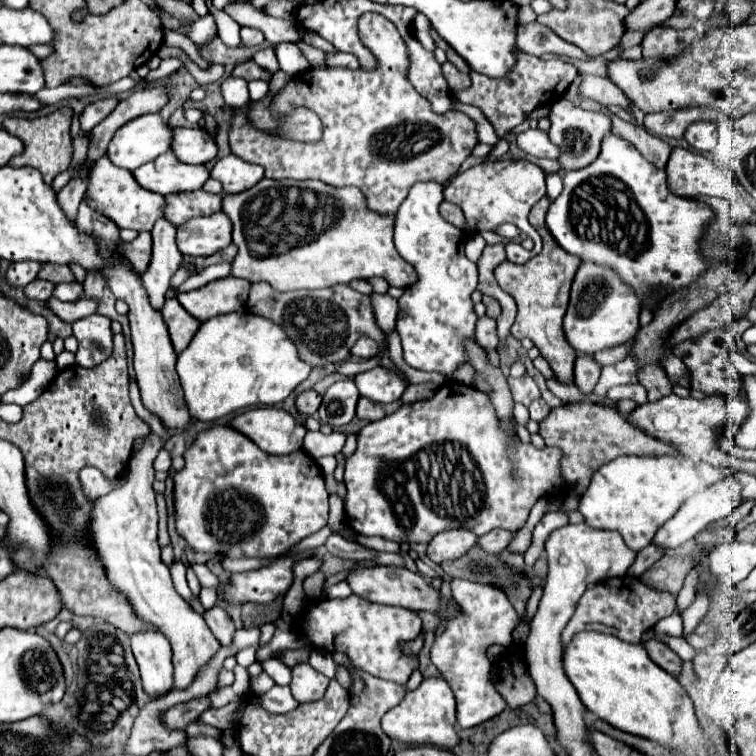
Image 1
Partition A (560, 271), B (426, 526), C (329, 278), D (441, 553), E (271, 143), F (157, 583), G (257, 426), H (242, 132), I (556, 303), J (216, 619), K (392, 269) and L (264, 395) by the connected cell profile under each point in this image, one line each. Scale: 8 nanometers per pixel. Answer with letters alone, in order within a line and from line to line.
A I
B
C K
D
E H
F
G
J
L

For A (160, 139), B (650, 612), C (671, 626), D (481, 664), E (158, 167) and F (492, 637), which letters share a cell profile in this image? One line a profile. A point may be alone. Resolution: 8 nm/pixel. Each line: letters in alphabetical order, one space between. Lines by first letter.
A
B
C
D F
E

